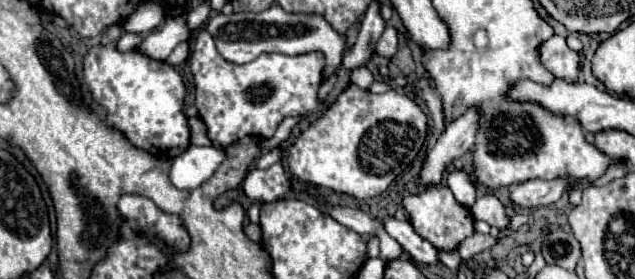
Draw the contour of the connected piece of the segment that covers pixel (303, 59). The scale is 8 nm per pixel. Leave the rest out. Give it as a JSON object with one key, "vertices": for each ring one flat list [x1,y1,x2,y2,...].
{"vertices":[[202,30,190,54,190,74,196,86,196,108,208,128,210,142,224,150,248,134,272,138,282,118,316,112,320,106,318,88,322,82,322,68,322,52,300,56,260,54,256,60,238,66,224,60,218,54,212,36]]}

